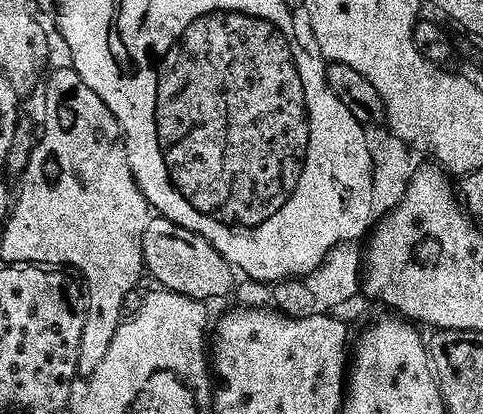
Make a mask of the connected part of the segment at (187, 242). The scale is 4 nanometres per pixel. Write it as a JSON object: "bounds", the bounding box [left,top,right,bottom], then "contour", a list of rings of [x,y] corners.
{"bounds":[143,216,235,300],"contour":[[[160,216],[150,217],[147,232],[143,236],[143,252],[145,269],[150,275],[153,273],[158,287],[198,300],[225,298],[229,293],[229,297],[234,293],[235,274],[222,254],[198,234],[176,226],[171,220]]]}

